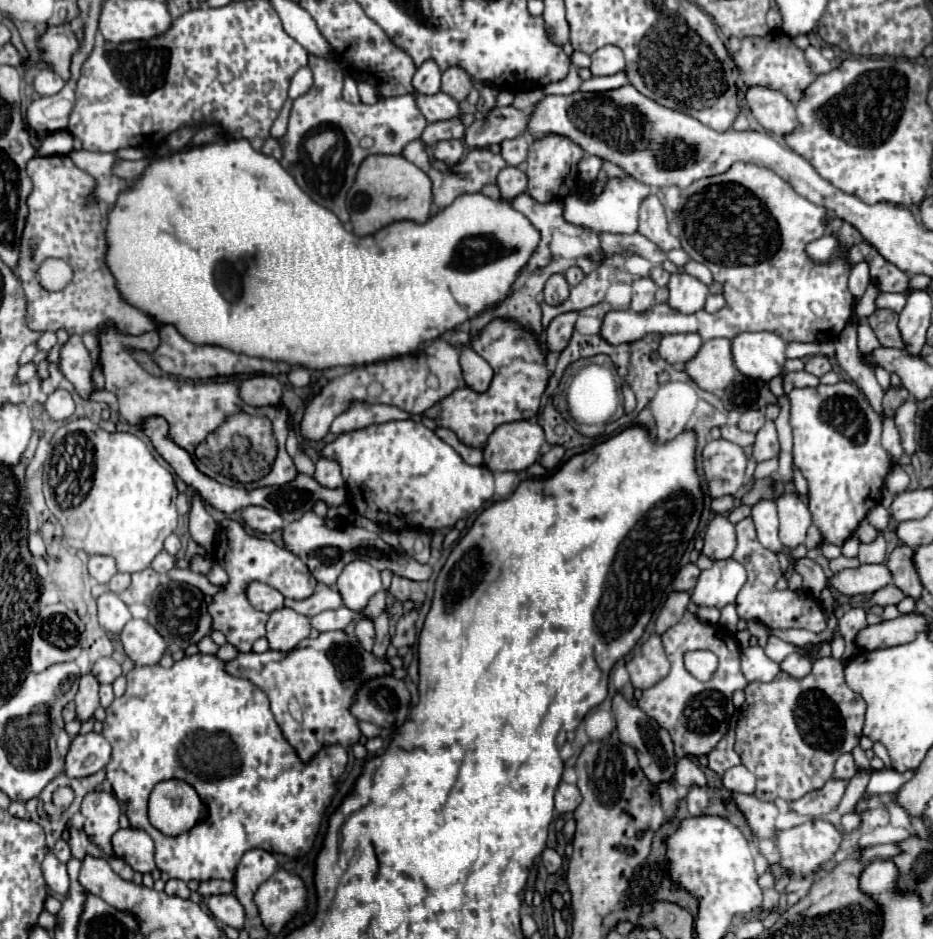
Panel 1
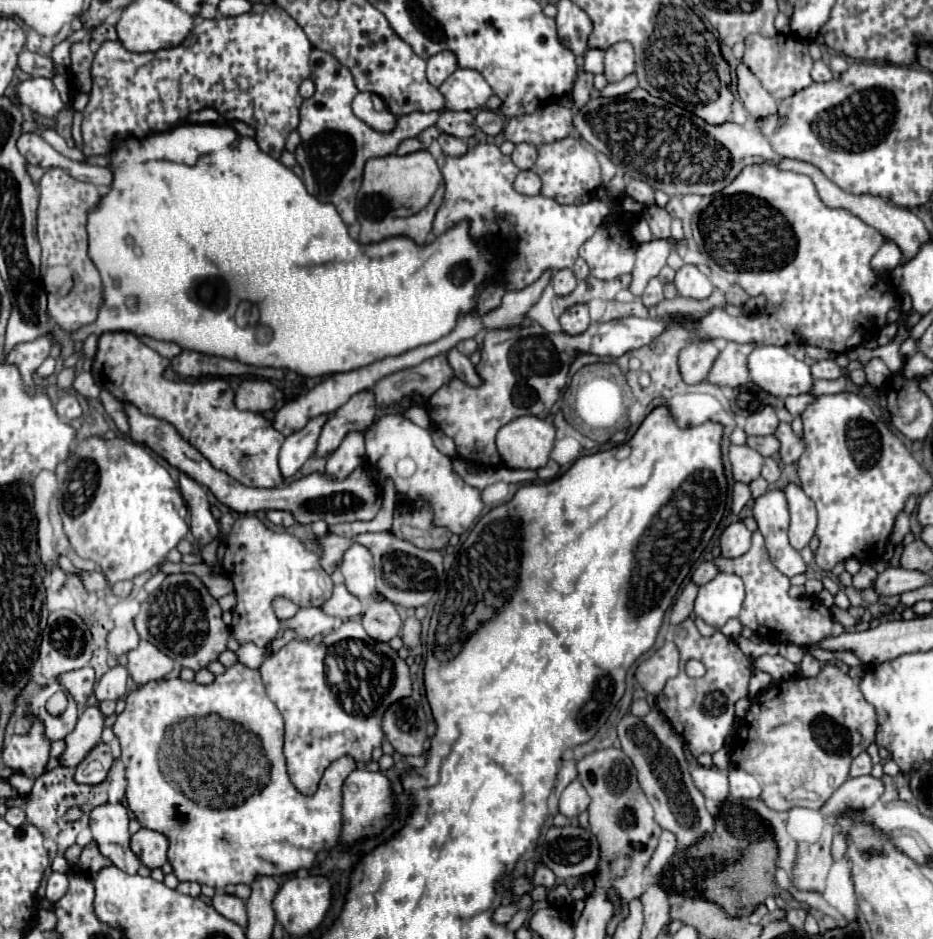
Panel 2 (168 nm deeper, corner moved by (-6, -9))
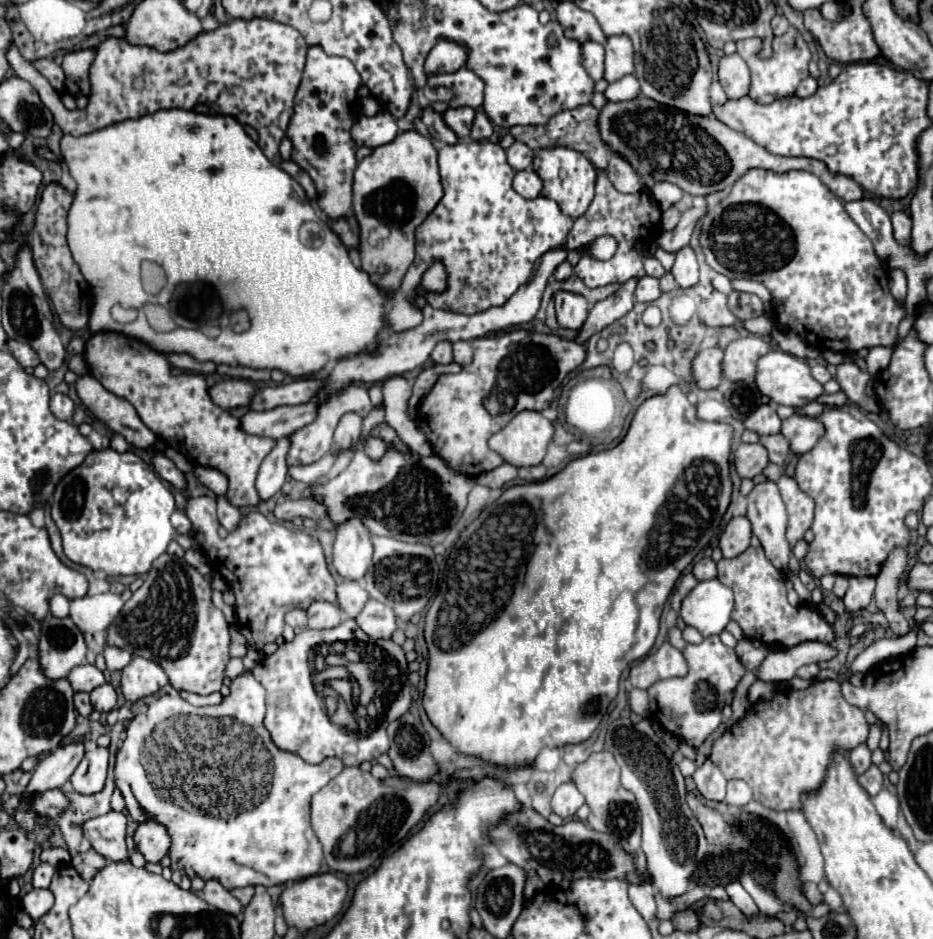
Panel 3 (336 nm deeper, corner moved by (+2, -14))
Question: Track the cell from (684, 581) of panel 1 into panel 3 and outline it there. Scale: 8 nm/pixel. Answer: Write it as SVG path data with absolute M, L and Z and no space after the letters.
M703 558L699 560L695 566L693 566L693 576L697 580L711 580L717 576L717 570L715 570L715 562L711 558Z

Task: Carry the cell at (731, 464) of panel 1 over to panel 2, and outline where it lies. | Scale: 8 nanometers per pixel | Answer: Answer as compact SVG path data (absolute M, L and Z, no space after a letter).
M731 445L729 459L731 459L731 465L733 465L735 481L751 483L753 479L757 479L761 475L763 457L759 455L759 451L755 451L747 445Z

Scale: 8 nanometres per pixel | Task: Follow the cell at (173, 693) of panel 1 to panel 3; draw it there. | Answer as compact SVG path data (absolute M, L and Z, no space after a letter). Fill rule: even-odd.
M243 672L231 680L229 696L217 706L195 708L179 694L167 692L153 700L145 712L129 720L127 738L116 755L114 777L121 786L129 786L135 802L129 802L127 810L137 822L151 818L167 828L171 836L171 870L185 870L191 880L195 876L205 882L219 880L227 890L241 886L271 887L287 880L303 880L319 872L323 852L311 828L311 798L343 770L343 762L339 758L327 758L321 764L307 764L299 756L275 748L269 732L263 728L263 718L265 690L251 672ZM255 748L259 748L261 756L255 756Z

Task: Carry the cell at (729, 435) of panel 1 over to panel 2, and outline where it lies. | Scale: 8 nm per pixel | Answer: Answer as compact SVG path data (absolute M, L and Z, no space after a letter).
M765 435L765 437L749 437L747 445L757 449L763 457L771 457L779 451L779 439L775 435Z

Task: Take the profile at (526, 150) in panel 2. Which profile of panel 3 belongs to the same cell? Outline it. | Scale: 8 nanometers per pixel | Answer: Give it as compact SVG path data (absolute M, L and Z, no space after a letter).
M513 142L507 150L507 160L513 170L527 170L533 164L533 150L527 148L523 142Z

